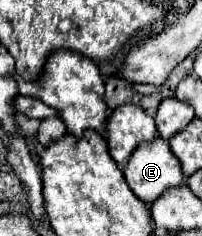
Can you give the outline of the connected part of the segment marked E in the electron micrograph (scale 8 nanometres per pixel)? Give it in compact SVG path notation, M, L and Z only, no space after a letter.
M153 140L151 144L141 144L127 162L125 180L133 194L145 204L153 204L165 190L183 186L185 176L181 164L169 148L167 140Z

